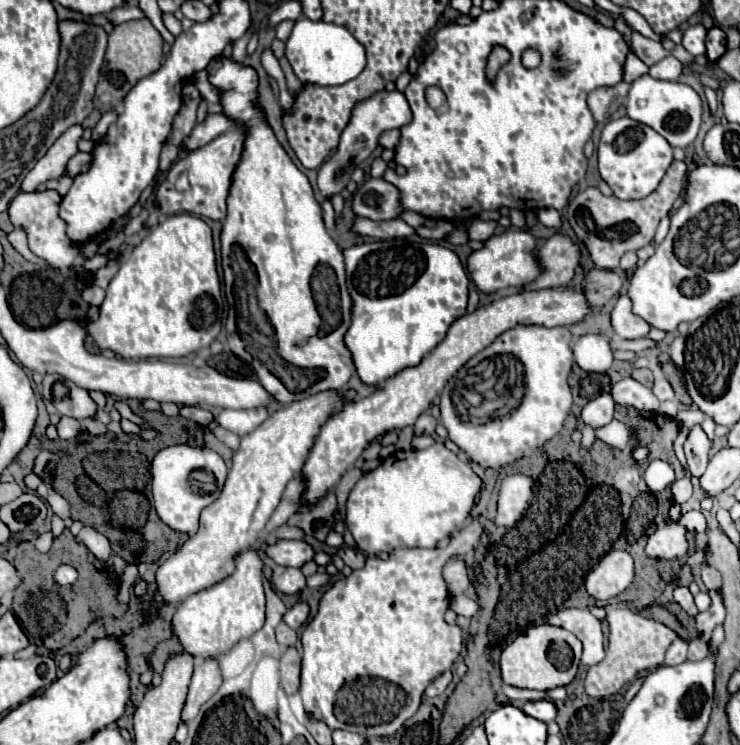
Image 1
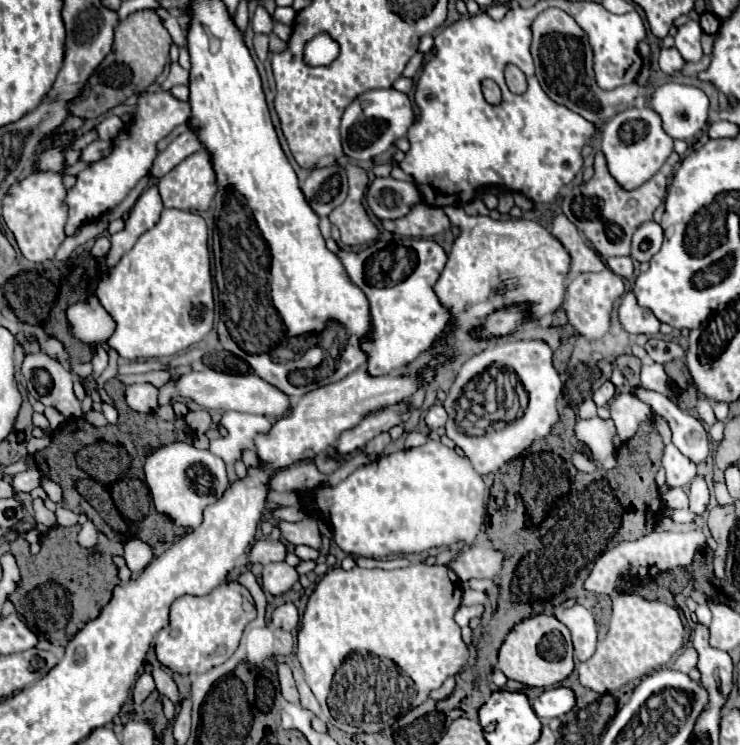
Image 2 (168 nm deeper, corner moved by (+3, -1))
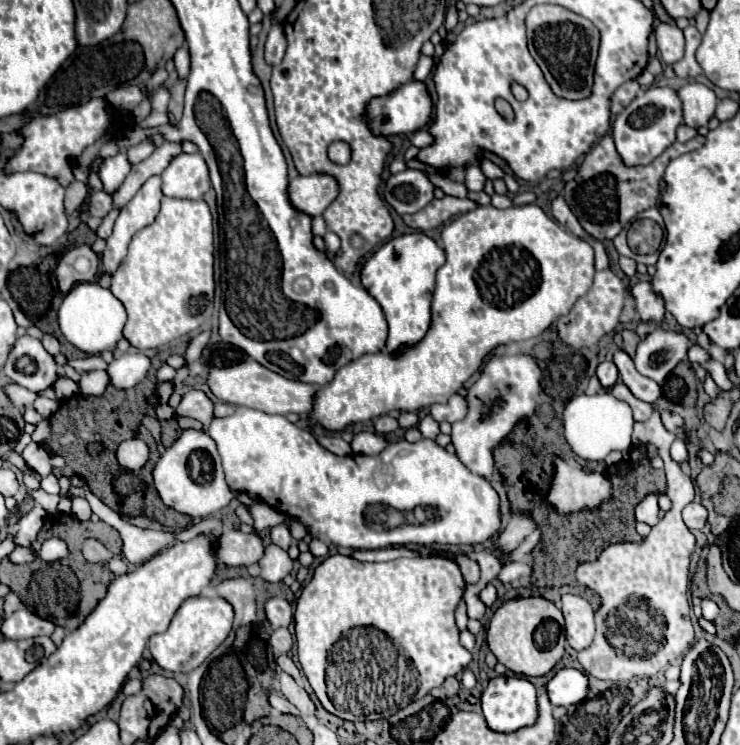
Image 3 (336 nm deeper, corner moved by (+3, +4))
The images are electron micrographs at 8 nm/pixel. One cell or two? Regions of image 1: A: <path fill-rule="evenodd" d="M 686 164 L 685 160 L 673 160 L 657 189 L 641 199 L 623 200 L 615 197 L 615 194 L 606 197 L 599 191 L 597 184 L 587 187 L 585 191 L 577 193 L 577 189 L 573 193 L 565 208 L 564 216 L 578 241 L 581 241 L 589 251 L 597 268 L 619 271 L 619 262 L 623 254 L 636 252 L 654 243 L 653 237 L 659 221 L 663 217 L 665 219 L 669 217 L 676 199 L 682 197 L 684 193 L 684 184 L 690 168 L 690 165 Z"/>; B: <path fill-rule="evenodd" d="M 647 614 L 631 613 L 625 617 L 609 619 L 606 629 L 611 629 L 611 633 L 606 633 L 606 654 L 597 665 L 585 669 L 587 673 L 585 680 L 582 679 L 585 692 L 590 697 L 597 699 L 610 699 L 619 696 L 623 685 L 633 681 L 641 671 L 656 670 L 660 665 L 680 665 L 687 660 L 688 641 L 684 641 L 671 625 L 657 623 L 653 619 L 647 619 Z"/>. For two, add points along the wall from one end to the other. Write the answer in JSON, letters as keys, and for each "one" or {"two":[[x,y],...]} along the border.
{"A":"one","B":{"two":[[678,636],[667,647],[663,664]]}}

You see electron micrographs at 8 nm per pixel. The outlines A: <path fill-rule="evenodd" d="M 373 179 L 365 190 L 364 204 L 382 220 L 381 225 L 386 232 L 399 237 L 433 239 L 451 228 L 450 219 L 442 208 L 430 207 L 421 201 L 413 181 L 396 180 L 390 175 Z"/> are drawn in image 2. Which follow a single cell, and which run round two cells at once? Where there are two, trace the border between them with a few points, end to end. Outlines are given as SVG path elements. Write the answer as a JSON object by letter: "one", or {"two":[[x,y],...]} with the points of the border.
{"A":{"two":[[421,202],[416,203],[400,217],[395,219],[384,218],[382,220]]}}

